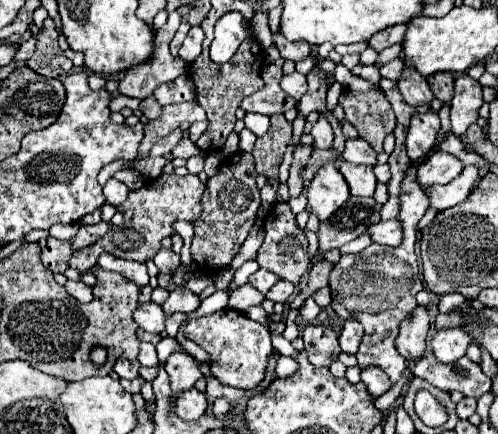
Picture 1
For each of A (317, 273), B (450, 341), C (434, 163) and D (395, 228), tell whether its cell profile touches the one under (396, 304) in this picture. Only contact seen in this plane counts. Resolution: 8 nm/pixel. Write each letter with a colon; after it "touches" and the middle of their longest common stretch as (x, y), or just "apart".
A: touches (329, 275)
B: apart
C: touches (415, 175)
D: touches (402, 238)

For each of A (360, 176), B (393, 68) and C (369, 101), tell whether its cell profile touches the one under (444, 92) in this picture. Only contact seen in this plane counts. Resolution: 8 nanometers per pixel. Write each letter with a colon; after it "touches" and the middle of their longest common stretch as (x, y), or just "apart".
A: apart
B: apart
C: apart

